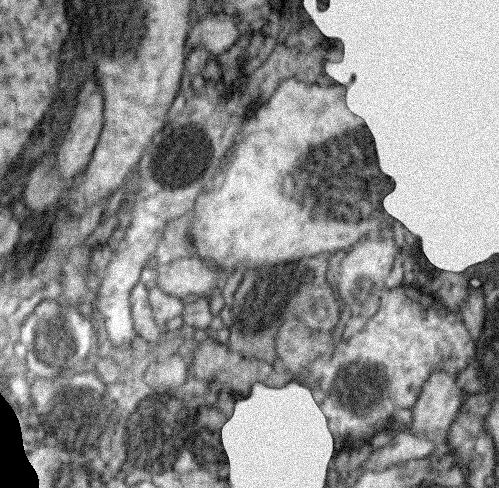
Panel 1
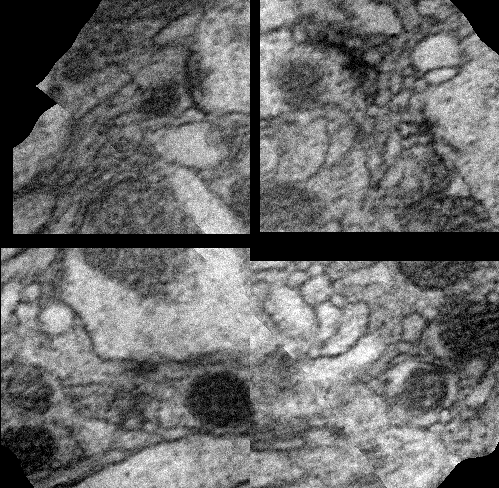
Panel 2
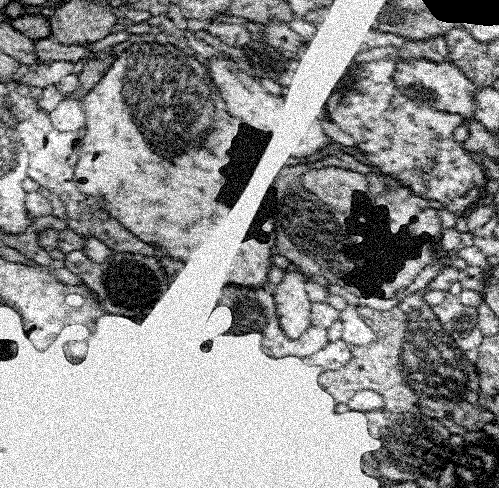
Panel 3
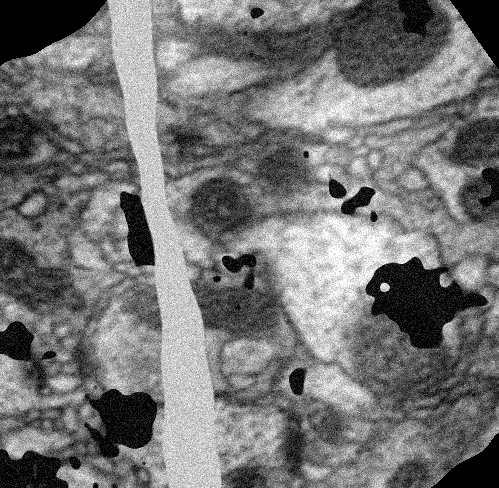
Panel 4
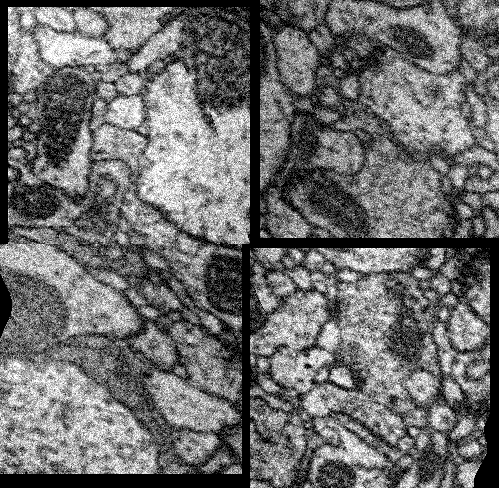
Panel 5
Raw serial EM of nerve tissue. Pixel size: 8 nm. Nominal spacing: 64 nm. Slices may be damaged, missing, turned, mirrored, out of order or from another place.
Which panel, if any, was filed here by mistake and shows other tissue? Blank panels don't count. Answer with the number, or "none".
none

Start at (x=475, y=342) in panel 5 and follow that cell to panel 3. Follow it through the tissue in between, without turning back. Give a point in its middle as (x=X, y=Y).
(x=489, y=324)

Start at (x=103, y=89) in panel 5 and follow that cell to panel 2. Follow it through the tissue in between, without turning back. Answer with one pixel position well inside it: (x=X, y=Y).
(x=24, y=312)

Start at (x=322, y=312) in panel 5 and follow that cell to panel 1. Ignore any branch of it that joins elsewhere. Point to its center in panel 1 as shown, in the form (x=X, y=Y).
(x=143, y=326)

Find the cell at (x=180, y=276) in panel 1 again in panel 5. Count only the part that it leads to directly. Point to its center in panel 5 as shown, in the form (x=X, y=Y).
(x=290, y=230)

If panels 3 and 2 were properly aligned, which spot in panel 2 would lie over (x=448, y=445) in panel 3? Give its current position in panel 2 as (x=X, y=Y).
(x=492, y=306)

